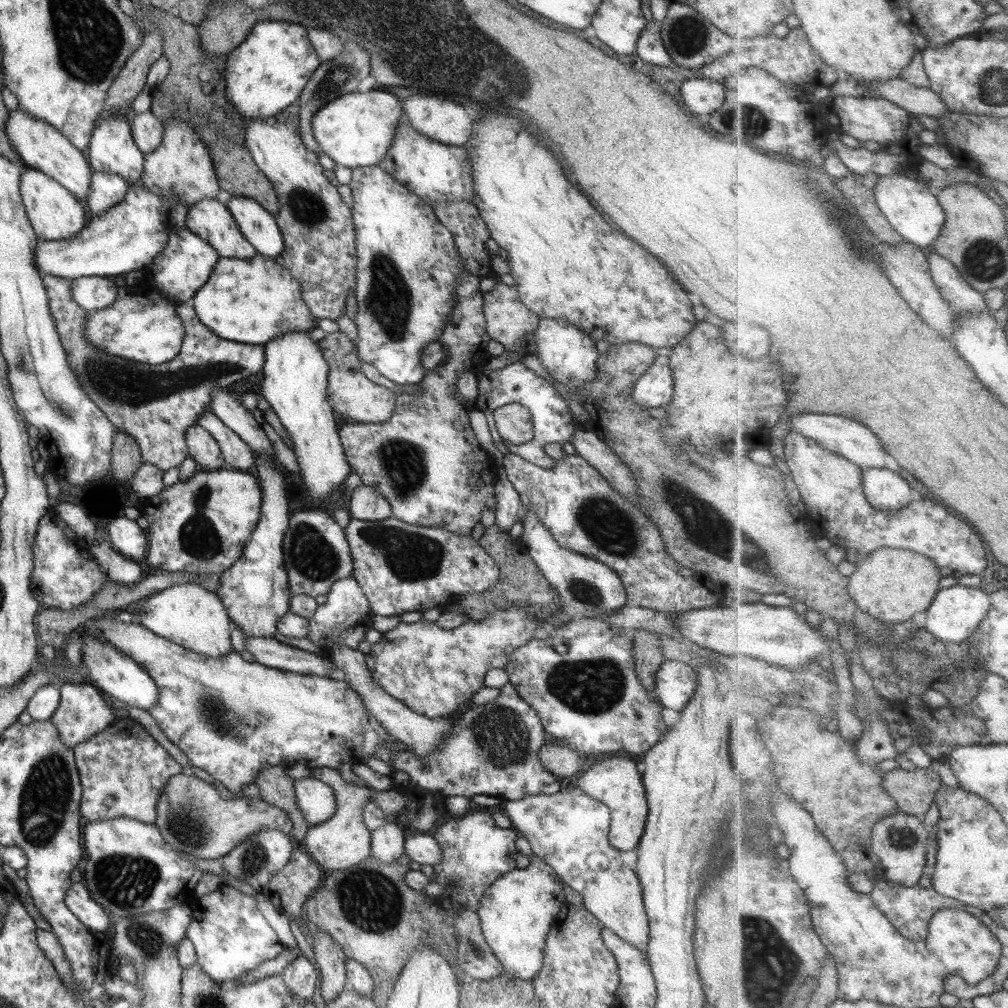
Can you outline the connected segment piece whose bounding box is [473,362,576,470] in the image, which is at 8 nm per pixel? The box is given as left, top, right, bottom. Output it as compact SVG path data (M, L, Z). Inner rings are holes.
M522 362L512 363L496 370L488 370L483 366L476 369L476 377L478 377L479 393L473 406L487 415L486 419L493 440L502 442L508 448L508 452L517 454L528 462L533 462L536 466L540 466L545 470L553 470L557 460L544 452L544 444L570 442L572 436L574 436L574 430L576 430L576 421L572 417L570 407L568 407L568 403L564 401L560 393L546 378L536 375ZM514 403L522 404L530 410L533 430L536 432L534 438L524 444L512 444L508 440L504 440L498 429L496 429L495 420L492 416L497 408Z

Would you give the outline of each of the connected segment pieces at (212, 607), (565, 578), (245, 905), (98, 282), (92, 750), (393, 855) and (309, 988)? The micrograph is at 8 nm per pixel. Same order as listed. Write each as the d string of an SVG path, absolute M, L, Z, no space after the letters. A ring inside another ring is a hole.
M198 584L174 585L151 594L148 600L142 602L140 622L154 634L200 655L223 657L234 650L230 642L230 632L234 624L228 610L214 591Z
M532 510L523 511L522 528L522 542L526 544L528 554L562 598L563 606L558 611L563 613L563 621L581 617L602 619L627 605L627 592L623 582L610 566L560 546Z
M224 882L216 891L196 898L191 907L192 921L188 925L186 938L196 949L197 963L217 983L247 974L262 962L277 958L286 949L256 906L255 897Z
M82 277L71 281L74 300L86 312L100 310L114 303L118 288L106 277Z
M120 717L85 742L73 749L80 775L82 796L80 815L88 822L114 818L130 818L156 825L158 798L166 782L182 774L180 765L137 721Z
M391 818L371 832L371 855L384 863L392 862L406 852L404 838L406 829Z
M305 956L296 958L286 965L280 976L292 994L304 1000L312 1000L316 988L316 970L314 964Z

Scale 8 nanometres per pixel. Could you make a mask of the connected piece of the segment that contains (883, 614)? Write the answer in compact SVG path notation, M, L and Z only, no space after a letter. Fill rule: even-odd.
M884 547L868 554L859 569L849 577L852 597L860 608L867 614L872 614L886 623L905 623L910 621L918 612L930 609L938 593L942 590L942 567L926 554L914 550Z

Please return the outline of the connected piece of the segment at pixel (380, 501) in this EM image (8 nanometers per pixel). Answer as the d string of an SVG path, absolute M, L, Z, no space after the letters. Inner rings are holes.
M360 485L348 492L351 518L377 521L392 516L390 503L374 487Z

